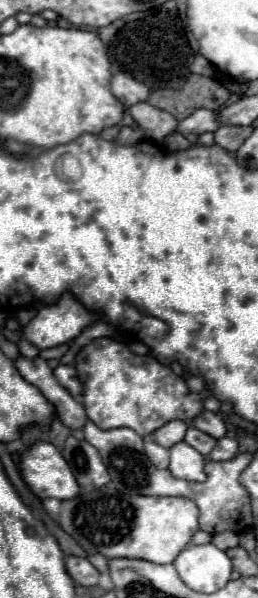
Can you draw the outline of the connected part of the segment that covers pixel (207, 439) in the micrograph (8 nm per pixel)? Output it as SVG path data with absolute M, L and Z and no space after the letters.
M189 426L189 428L187 428L185 442L187 442L189 446L193 446L197 452L201 452L203 456L209 456L209 452L213 450L213 446L217 444L217 440L215 440L215 438L211 438L209 434L205 434L205 432L197 430L195 426Z

